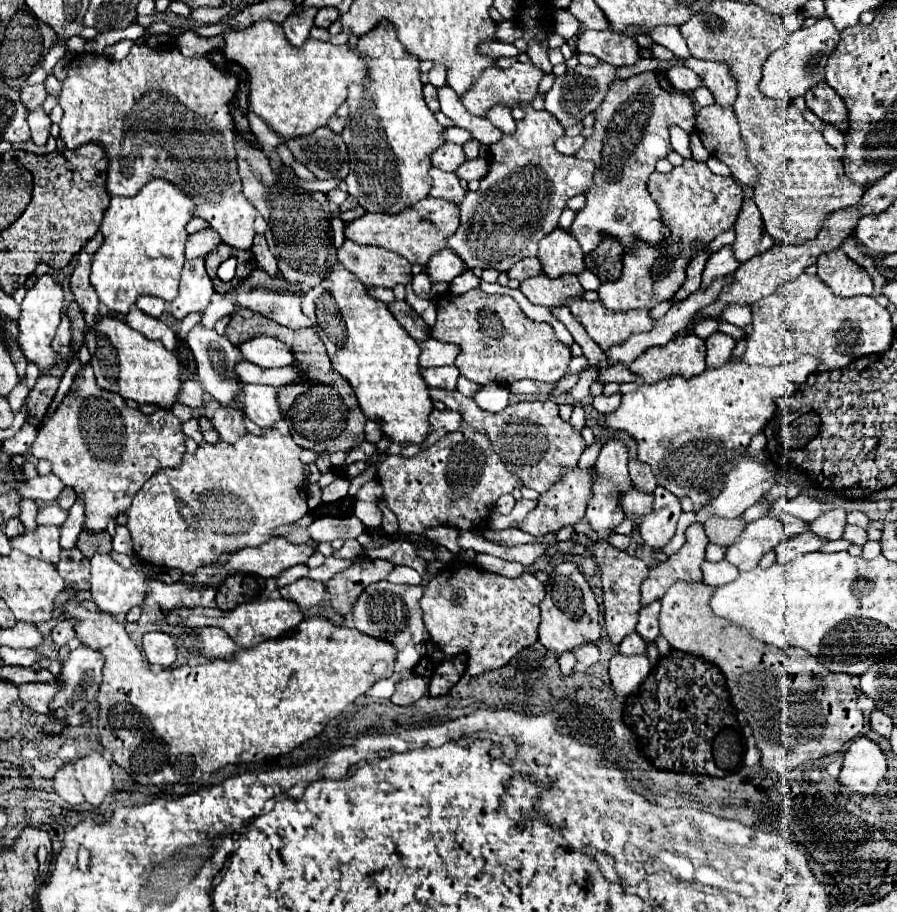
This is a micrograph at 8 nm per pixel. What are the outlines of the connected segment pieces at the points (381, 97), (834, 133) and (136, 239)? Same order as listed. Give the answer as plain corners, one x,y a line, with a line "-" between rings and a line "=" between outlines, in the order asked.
378,22
368,34
360,36
356,48
366,60
370,76
364,84
348,90
346,102
350,106
350,118
348,126
342,132
342,140
346,142
350,154
350,174
344,182
348,184
348,192
358,198
358,204
366,212
396,214
428,196
432,188
432,178
428,176
430,154
444,144
444,140
440,138
440,132
444,128
436,122
434,114
422,98
420,58
412,58
412,54
408,54
408,50
400,46
400,40
396,38
396,26
392,26
392,22
=
824,122
824,130
822,130
822,134
824,134
824,138
832,144
832,146
836,146
836,150
842,154
842,144
844,144
844,134
836,128
836,126
832,126
832,124
828,124
828,122
=
152,178
148,184
140,188
136,196
112,196
110,208
104,212
104,220
100,232
104,234
104,242
92,258
90,282
98,292
98,298
108,306
112,314
126,314
128,308
136,302
136,296
150,294
158,296
166,302
172,302
178,294
178,280
184,264
184,244
188,238
186,224
194,218
196,204
192,198
178,190
174,182
166,182
166,178

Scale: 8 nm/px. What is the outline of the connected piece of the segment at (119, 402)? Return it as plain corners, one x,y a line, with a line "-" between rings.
90,364
80,366
78,374
74,376
72,388
54,412
54,416
42,424
38,430
36,442
32,444
32,454
36,458
46,458
52,462
52,472
70,488
76,490
78,496
86,502
86,522
84,526
92,532
104,530
108,520
120,512
130,508
132,496
140,490
140,486
160,468
172,468
180,464
184,454
184,434
182,422
168,410
156,410
154,414
142,414
136,408
130,408
124,398
112,394
108,390
100,390
96,386
96,378
92,374

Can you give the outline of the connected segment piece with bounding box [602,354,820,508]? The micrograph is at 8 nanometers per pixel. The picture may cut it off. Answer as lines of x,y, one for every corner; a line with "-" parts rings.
804,354
802,358
780,364
780,366
746,366
744,358
728,360
718,370
706,368
696,378
672,376
656,384
640,384
636,392
624,394
622,404
616,412
604,416
604,426
612,430
624,430
638,442
638,460
652,466
658,484
676,494
678,498
690,496
696,508
700,508
706,498
716,498
724,486
724,478
730,470
732,452
744,452
750,438
758,434
776,412
776,400
794,396
806,378
818,370
820,358

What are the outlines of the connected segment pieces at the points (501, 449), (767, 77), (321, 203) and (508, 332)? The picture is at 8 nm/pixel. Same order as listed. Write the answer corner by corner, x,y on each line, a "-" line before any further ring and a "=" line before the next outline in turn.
428,388
430,398
432,400
440,400
444,402
450,410
456,410
462,414
462,420
472,426
474,430
486,432
488,438
492,440
492,446
496,450
496,454
500,456
500,460
508,466
508,470
512,474
516,474
520,478
520,482
526,488
534,488
536,492
546,492
556,480
558,480
558,472
560,466
576,466
578,458
582,454
582,450
586,448
582,434
566,420
560,418
558,414
558,404
552,400
534,400
534,402
520,402
520,404
510,404
506,410
502,412
486,412
482,408
476,406
476,402
464,394
460,394
458,390
436,390
436,388
=
826,16
816,20
816,24
808,28
798,28
796,32
790,34
782,48
778,48
766,58
762,68
762,80
758,84
760,92
780,102
792,102
796,96
804,96
810,88
824,80
826,60
836,50
838,42
840,32
836,30
836,26
832,26
832,20
828,20
=
236,132
236,164
242,180
244,196
256,206
258,214
268,222
264,232
266,242
274,258
278,260
278,268
286,280
302,282
306,288
320,284
322,278
336,266
336,246
332,234
332,212
326,194
322,192
306,192
304,188
294,184
294,170
290,166
282,166
278,176
272,170
268,156
254,148
244,136
=
480,288
468,290
466,294
444,294
434,300
436,304
436,324
430,328
430,336
440,342
450,342
460,346
460,354
456,356
454,366
460,370
460,374
476,384
490,384
498,382
504,386
510,386
516,380
522,378
534,378
542,382
556,382
564,376
568,362
570,362
570,348
566,348
556,336
554,328
548,322
534,322
530,320
518,302
510,296
502,294
486,294

